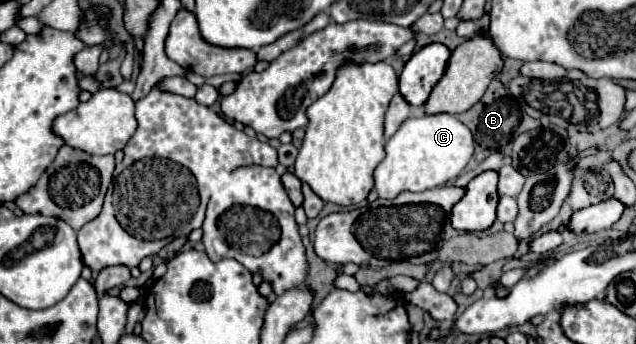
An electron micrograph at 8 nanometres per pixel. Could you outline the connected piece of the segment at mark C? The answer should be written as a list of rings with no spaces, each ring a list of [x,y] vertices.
[[[422,114],[404,120],[384,150],[386,158],[374,170],[374,188],[380,198],[396,198],[404,190],[422,192],[456,180],[474,154],[474,138],[454,114]]]

